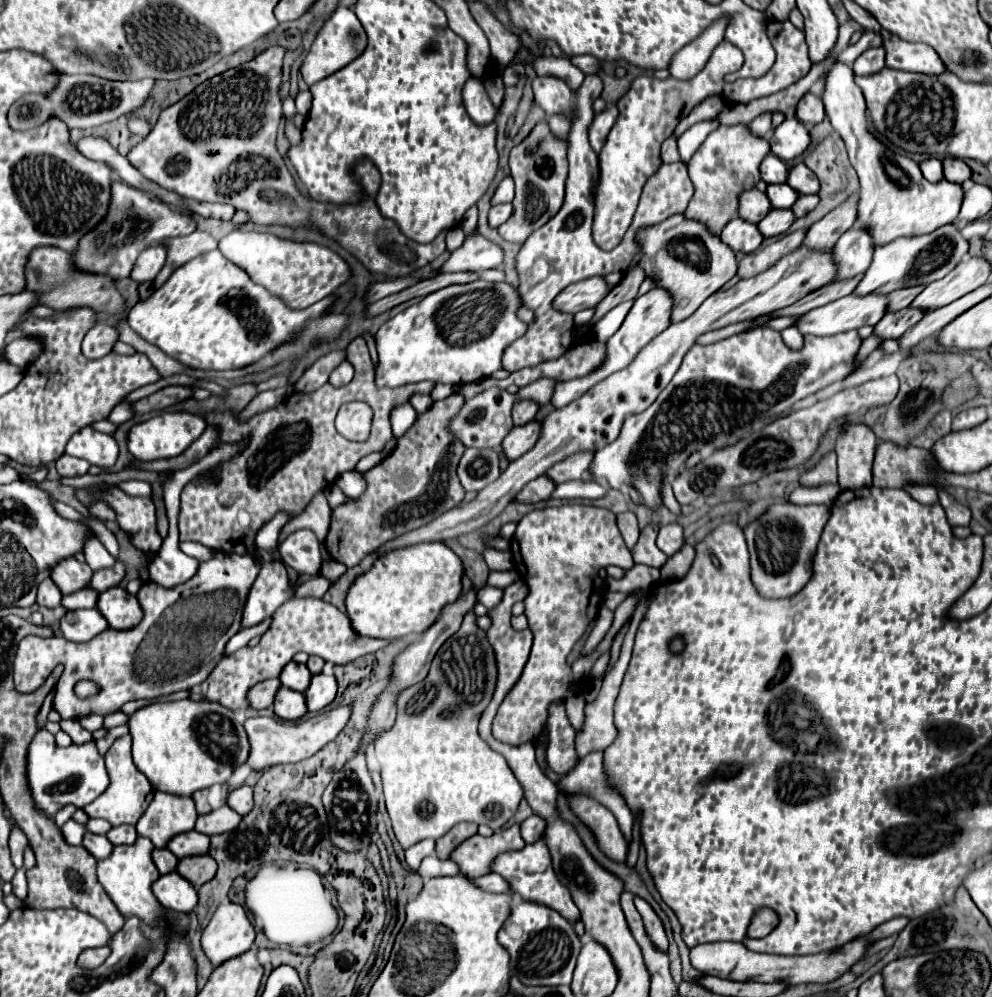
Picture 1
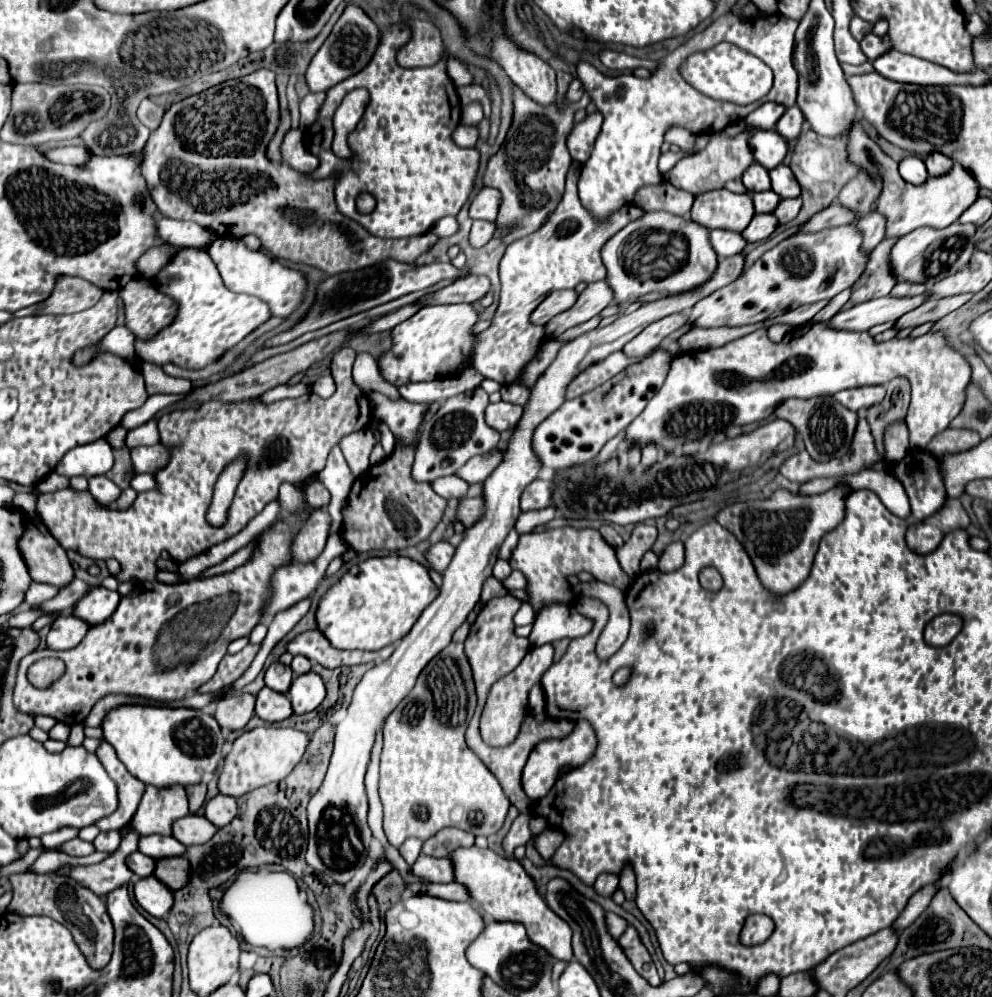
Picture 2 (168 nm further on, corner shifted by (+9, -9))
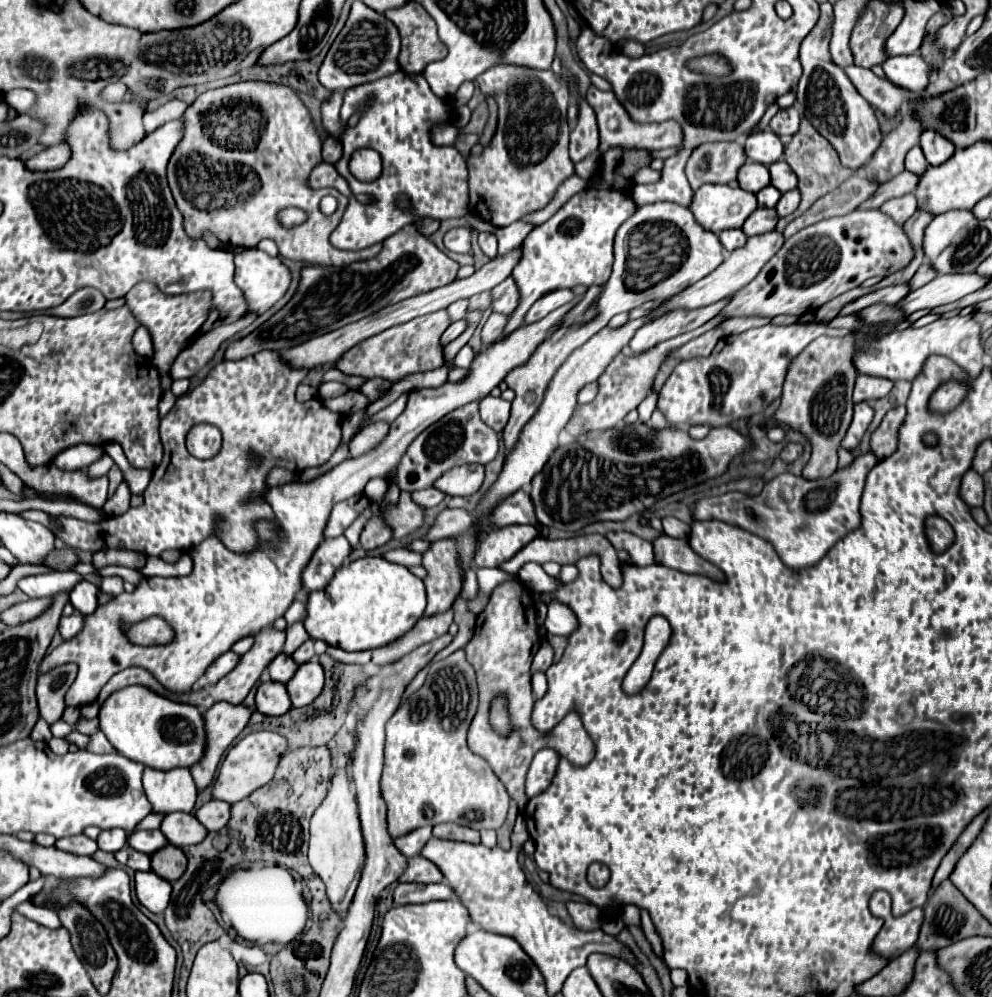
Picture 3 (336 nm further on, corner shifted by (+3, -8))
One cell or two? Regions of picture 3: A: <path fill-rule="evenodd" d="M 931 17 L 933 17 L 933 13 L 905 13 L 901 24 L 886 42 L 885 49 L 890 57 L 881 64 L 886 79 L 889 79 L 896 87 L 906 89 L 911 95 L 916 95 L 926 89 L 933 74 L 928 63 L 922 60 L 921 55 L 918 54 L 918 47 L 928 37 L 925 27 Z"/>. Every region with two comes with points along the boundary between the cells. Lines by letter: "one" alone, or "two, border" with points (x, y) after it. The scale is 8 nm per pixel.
A: two, border (917, 52), (903, 54), (890, 56)

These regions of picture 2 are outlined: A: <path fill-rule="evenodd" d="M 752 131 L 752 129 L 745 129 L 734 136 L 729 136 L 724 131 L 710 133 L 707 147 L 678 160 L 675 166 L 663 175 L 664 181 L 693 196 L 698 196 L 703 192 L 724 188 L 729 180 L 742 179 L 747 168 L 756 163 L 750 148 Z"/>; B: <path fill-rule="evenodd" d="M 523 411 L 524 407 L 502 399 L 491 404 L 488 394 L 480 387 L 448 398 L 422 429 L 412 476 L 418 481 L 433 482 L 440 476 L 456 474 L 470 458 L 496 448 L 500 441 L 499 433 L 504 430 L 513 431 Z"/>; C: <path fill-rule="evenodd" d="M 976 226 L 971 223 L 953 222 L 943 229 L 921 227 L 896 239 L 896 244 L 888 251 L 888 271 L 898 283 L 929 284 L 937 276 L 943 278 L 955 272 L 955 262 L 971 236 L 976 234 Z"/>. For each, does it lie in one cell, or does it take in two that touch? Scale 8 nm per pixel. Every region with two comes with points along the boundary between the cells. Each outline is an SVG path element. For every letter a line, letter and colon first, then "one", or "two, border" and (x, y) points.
A: one
B: two, border (490, 403), (484, 412), (485, 420), (499, 432)
C: one

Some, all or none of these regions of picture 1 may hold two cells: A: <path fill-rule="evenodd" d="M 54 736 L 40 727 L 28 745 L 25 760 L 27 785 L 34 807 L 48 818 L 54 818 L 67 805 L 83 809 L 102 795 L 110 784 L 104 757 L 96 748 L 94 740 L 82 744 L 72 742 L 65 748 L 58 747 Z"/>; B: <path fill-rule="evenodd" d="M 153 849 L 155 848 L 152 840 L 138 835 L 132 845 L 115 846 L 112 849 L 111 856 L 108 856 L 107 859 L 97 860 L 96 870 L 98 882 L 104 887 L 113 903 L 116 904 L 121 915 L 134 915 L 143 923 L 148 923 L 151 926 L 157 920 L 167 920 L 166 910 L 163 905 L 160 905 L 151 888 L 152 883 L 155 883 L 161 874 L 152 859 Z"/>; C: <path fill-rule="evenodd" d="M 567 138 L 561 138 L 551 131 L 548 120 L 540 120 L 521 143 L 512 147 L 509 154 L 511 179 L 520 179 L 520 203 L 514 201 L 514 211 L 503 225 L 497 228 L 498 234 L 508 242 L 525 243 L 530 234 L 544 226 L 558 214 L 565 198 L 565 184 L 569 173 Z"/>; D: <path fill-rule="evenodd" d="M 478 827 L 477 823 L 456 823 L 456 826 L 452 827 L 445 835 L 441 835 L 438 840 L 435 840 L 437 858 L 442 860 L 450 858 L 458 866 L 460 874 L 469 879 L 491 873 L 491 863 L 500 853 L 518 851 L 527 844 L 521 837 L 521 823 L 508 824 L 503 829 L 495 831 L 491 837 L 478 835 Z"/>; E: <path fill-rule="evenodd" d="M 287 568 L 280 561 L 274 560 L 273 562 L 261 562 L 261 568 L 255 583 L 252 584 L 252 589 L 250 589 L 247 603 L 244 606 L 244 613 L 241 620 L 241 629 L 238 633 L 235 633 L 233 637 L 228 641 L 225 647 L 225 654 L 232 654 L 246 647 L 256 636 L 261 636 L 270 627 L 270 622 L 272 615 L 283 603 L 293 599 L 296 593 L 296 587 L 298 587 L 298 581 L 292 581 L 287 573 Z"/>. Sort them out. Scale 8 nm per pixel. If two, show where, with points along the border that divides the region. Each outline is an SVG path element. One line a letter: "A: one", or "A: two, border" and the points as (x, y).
A: one
B: one
C: one
D: two, border (476, 834), (469, 836), (461, 842), (450, 853), (449, 857)
E: two, border (270, 618), (266, 618), (251, 626), (241, 627)

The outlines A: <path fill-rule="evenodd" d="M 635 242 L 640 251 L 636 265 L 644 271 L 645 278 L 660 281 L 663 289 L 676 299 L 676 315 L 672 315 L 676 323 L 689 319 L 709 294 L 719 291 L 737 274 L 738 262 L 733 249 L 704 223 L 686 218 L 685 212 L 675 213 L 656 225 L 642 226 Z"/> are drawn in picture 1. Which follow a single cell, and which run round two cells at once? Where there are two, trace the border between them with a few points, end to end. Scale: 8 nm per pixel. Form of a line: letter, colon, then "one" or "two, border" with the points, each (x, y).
A: one

